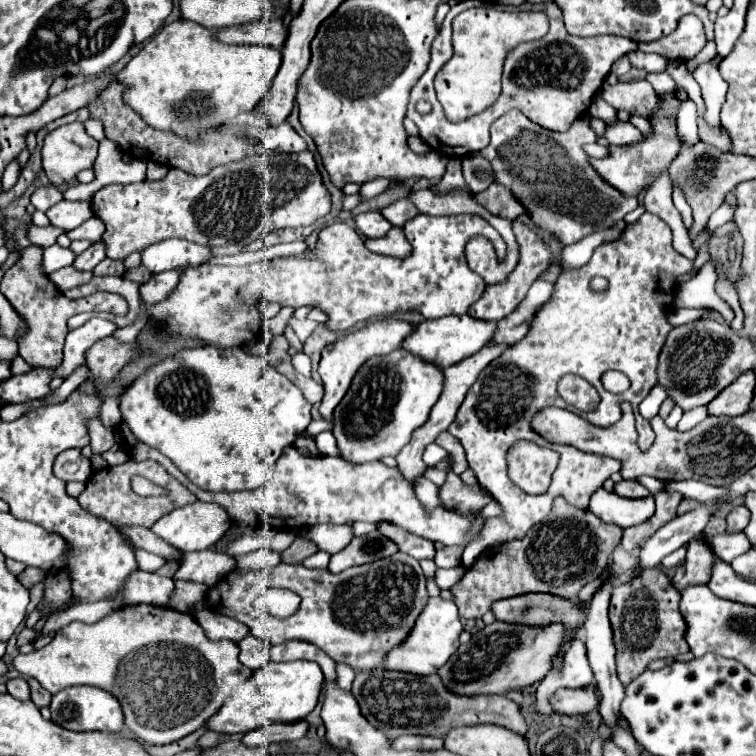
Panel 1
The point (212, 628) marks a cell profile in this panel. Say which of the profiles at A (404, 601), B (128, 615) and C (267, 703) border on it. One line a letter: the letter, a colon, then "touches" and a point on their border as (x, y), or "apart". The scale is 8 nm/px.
A: touches (229, 617)
B: touches (211, 638)
C: apart

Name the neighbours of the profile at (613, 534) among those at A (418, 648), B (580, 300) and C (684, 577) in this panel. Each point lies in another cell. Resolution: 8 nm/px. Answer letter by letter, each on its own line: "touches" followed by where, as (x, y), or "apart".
A: touches (457, 609)
B: touches (528, 529)
C: apart

